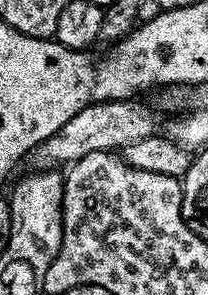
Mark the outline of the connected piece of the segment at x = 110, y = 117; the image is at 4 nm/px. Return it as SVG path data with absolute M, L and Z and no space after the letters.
M111 100L109 102L94 102L84 107L64 128L60 128L48 140L44 140L29 155L35 171L58 170L69 167L79 162L88 152L111 152L121 151L128 144L136 144L136 140L144 140L147 136L155 133L154 114L146 106L141 106L138 100Z

